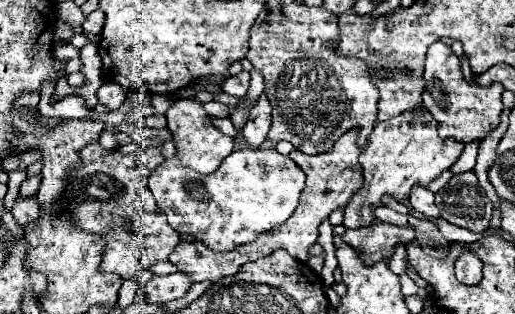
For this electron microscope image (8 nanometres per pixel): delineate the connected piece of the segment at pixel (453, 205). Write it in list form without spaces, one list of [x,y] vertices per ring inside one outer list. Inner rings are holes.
[[[474,172],[454,174],[436,192],[436,206],[444,220],[472,232],[484,232],[492,218],[492,202]]]

